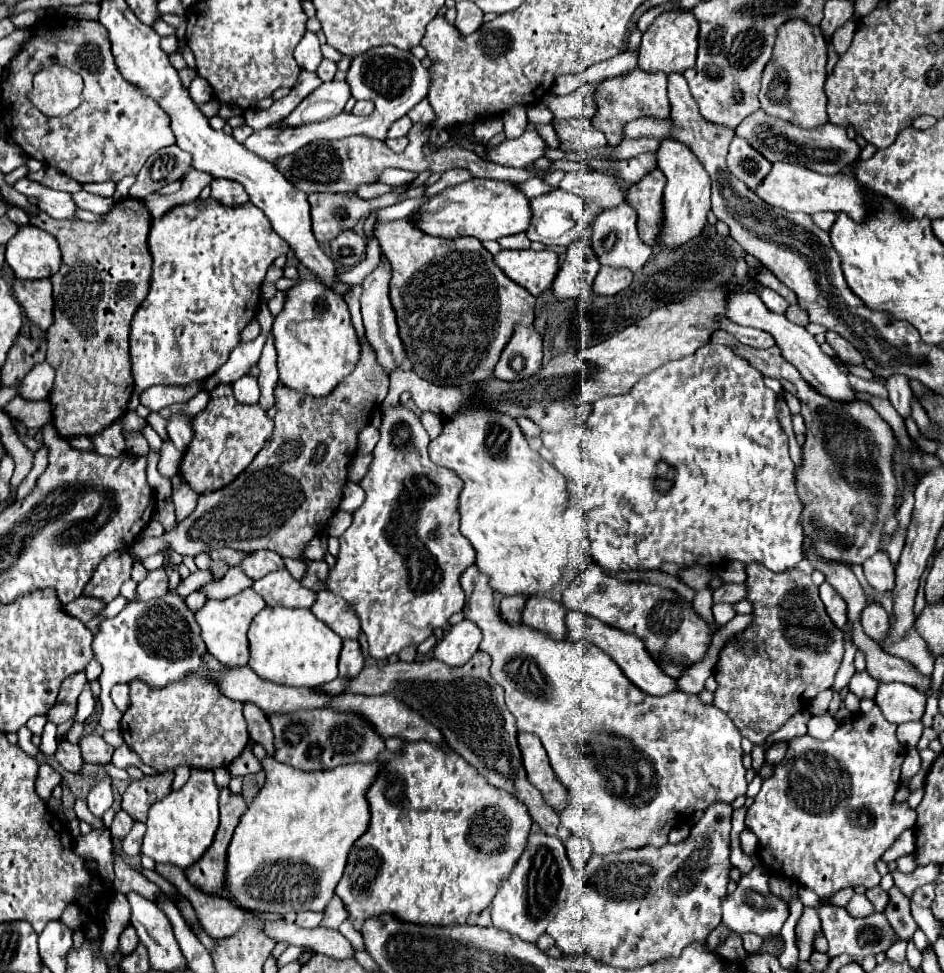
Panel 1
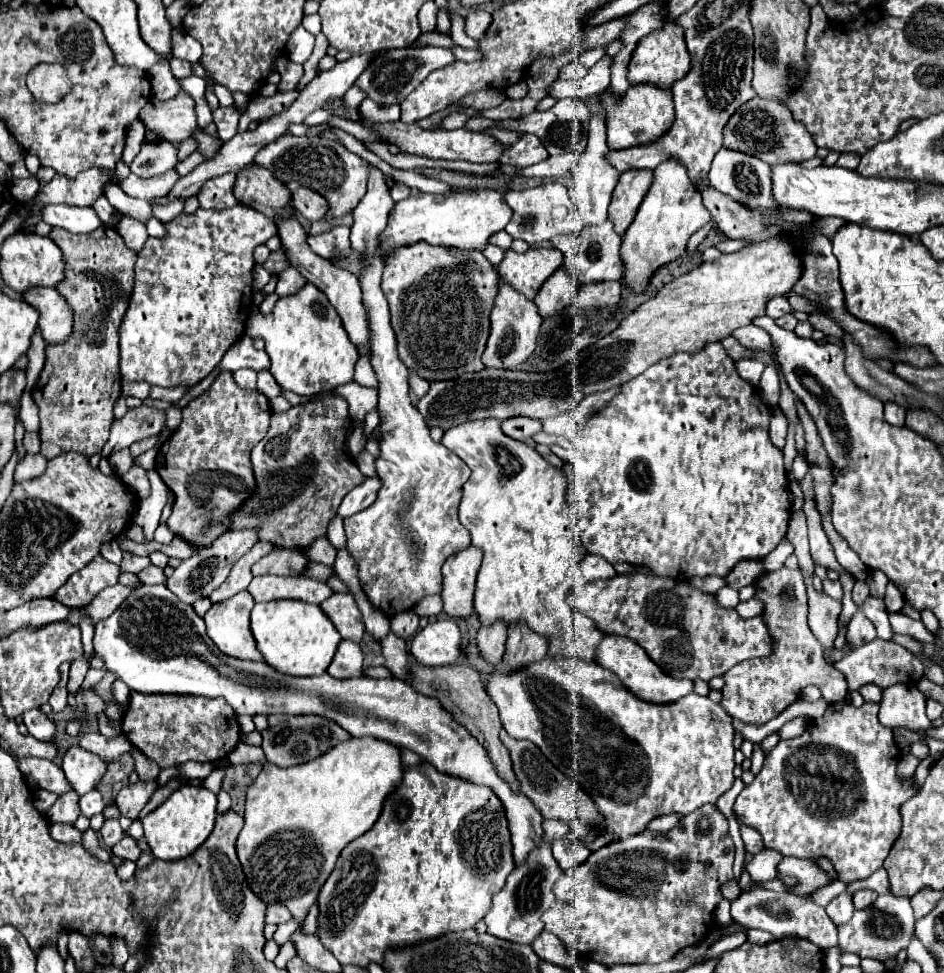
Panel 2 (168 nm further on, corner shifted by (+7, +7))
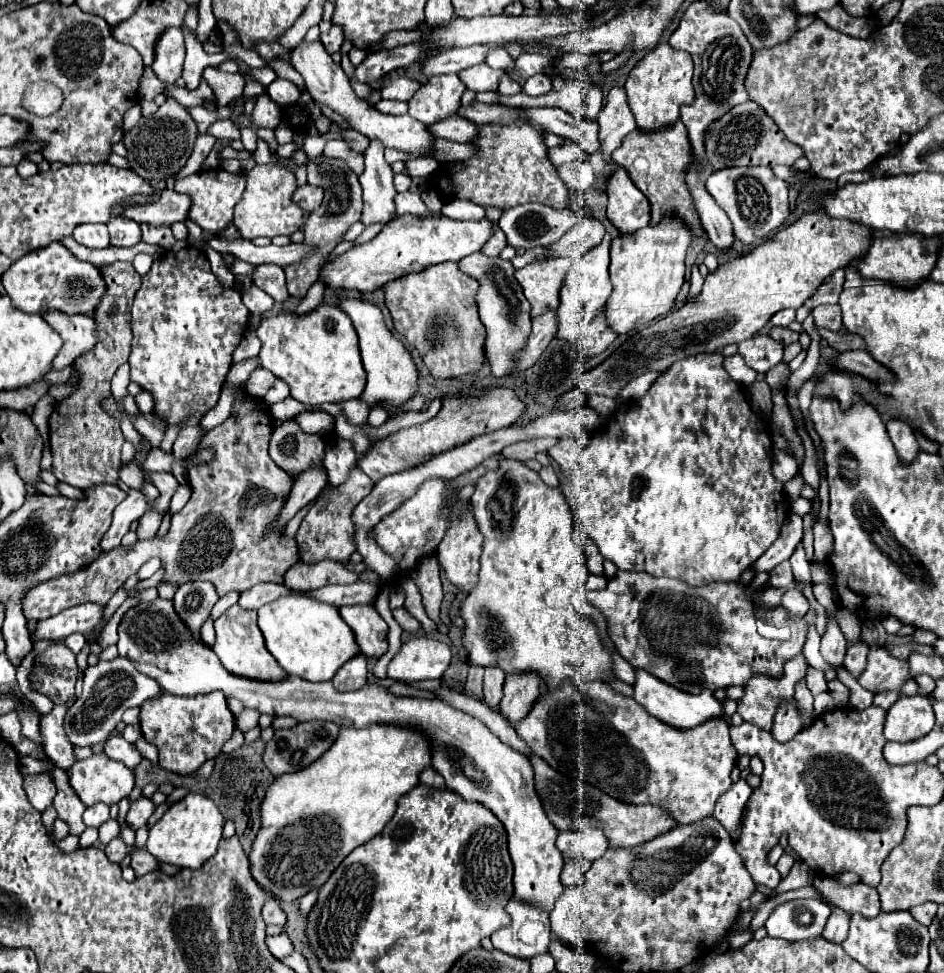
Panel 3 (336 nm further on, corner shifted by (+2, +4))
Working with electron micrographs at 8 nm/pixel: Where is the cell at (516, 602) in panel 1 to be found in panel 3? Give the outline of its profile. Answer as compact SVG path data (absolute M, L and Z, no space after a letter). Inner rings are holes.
M487 667L485 669L483 695L485 695L485 703L491 705L493 709L503 697L503 691L501 691L503 689L503 681L505 681L505 673L499 667Z

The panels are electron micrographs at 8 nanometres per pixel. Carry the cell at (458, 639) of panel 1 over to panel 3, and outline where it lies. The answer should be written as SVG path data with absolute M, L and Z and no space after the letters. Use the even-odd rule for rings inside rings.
M413 637L401 645L399 653L391 659L387 667L387 677L395 681L421 681L439 679L451 661L449 645L439 639Z

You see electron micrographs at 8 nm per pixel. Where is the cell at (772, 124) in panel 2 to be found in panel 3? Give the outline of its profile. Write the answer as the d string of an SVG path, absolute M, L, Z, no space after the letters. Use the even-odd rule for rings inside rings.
M755 101L741 103L733 107L729 113L725 113L721 119L717 119L705 137L707 157L715 171L723 167L735 167L735 165L793 165L795 159L803 157L803 149L799 145L787 141L783 133L779 133L779 127L767 113L763 113L761 105L755 105Z

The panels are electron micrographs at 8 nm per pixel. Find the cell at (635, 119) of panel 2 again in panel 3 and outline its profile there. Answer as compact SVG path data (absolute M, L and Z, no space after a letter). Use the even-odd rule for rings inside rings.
M681 119L675 121L675 125L671 125L671 129L659 129L659 133L639 133L639 129L635 129L633 133L625 135L621 147L615 149L615 153L611 157L615 163L619 163L621 167L625 167L629 171L629 177L633 179L633 183L649 199L653 223L659 221L659 217L663 217L667 211L673 211L691 225L695 235L703 233L699 215L695 213L695 207L693 207L693 199L683 181L683 175L685 175L687 167L691 165L693 157L691 157L691 147L689 147L689 139L687 139L687 129Z

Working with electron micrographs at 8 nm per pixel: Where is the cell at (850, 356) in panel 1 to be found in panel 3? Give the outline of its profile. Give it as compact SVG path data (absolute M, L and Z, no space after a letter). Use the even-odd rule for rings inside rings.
M819 305L813 309L813 319L817 327L837 331L837 305Z

